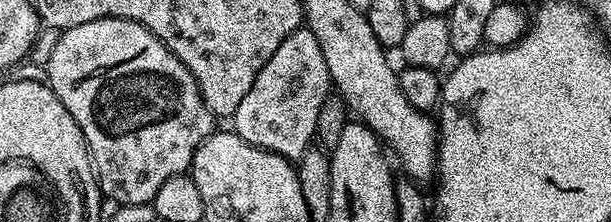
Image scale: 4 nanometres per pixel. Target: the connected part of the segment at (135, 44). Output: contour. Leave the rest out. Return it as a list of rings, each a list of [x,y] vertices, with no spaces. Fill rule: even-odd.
[[[106,17],[105,19],[93,19],[89,23],[81,23],[81,27],[62,30],[52,58],[46,63],[46,68],[51,90],[55,92],[57,99],[61,99],[61,103],[65,103],[69,115],[73,115],[73,119],[77,119],[77,127],[81,127],[81,131],[85,135],[87,149],[91,153],[91,164],[99,182],[99,192],[103,194],[104,198],[111,200],[112,197],[119,205],[146,205],[154,202],[157,191],[161,191],[161,183],[165,183],[165,179],[170,177],[186,174],[190,170],[191,160],[197,147],[201,147],[203,140],[216,132],[217,118],[209,111],[209,107],[205,107],[205,99],[201,99],[197,79],[193,79],[189,67],[185,67],[185,63],[181,63],[181,59],[177,59],[177,55],[173,55],[173,51],[169,51],[169,47],[165,47],[165,43],[161,39],[157,39],[157,35],[153,35],[136,21],[120,17]]]

